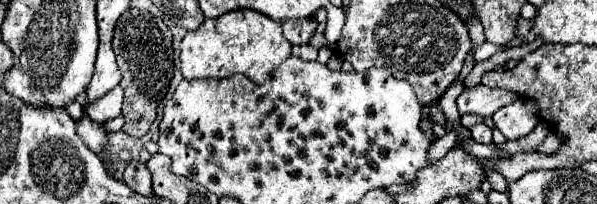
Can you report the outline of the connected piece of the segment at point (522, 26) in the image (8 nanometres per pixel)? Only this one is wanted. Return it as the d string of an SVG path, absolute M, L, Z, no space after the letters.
M517 18L517 38L523 38L525 40L525 44L527 42L531 42L533 38L531 38L531 24L533 24L533 20L523 20L523 18Z

